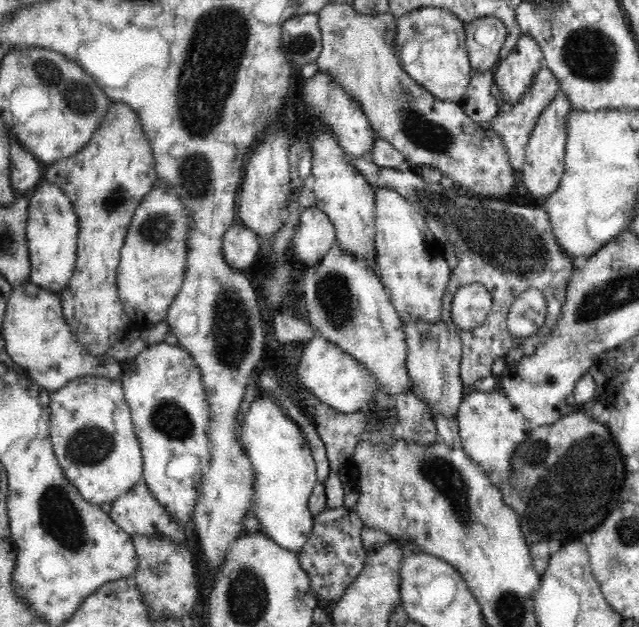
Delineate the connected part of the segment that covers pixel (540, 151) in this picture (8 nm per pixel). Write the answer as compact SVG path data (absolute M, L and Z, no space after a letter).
M563 91L557 92L555 100L541 112L541 116L539 116L535 128L533 128L525 152L525 162L521 169L523 184L531 192L533 198L547 199L559 188L566 170L564 161L567 140L566 122L571 109L573 109L573 106L566 93Z

